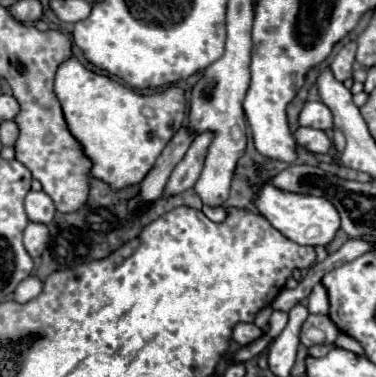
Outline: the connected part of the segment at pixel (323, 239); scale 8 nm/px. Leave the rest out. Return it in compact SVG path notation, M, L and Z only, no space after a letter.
M266 182L256 196L256 208L278 232L282 232L286 238L294 240L300 246L328 246L340 230L340 214L326 198L288 194Z

